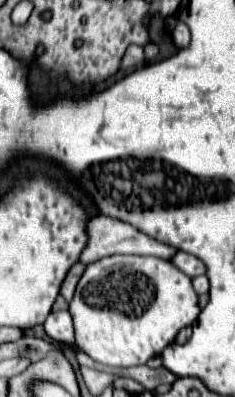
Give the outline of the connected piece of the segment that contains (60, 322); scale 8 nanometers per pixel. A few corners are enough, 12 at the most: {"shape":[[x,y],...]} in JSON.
{"shape":[[52,311],[44,323],[50,339],[72,345],[68,311]]}

